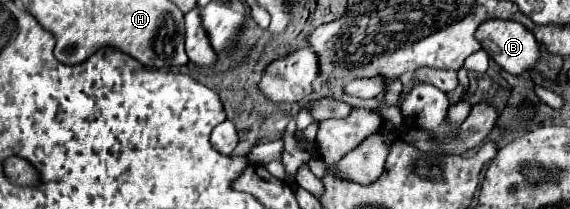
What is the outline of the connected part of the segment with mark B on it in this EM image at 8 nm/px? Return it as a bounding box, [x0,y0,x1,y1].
[476,20,538,74]

